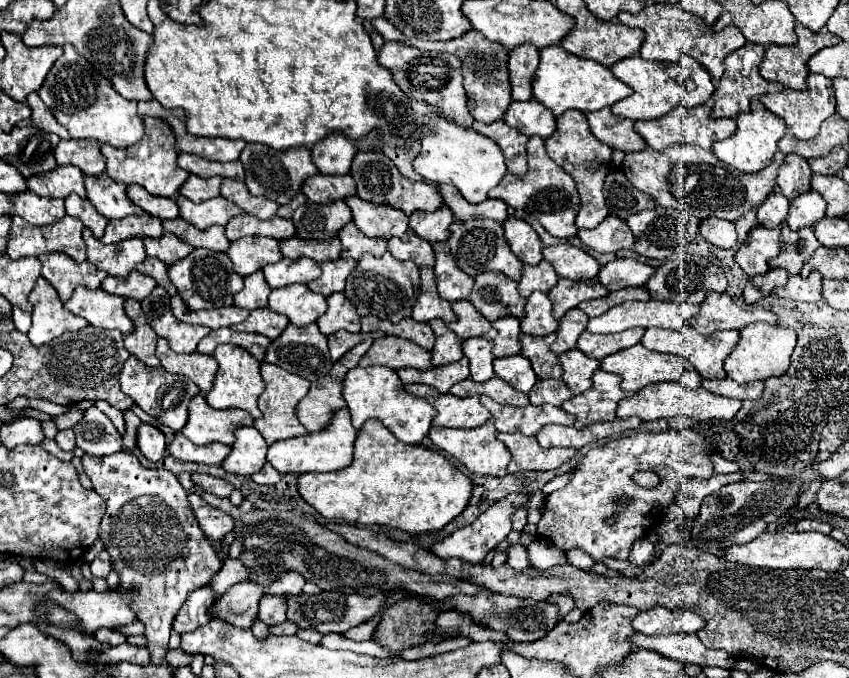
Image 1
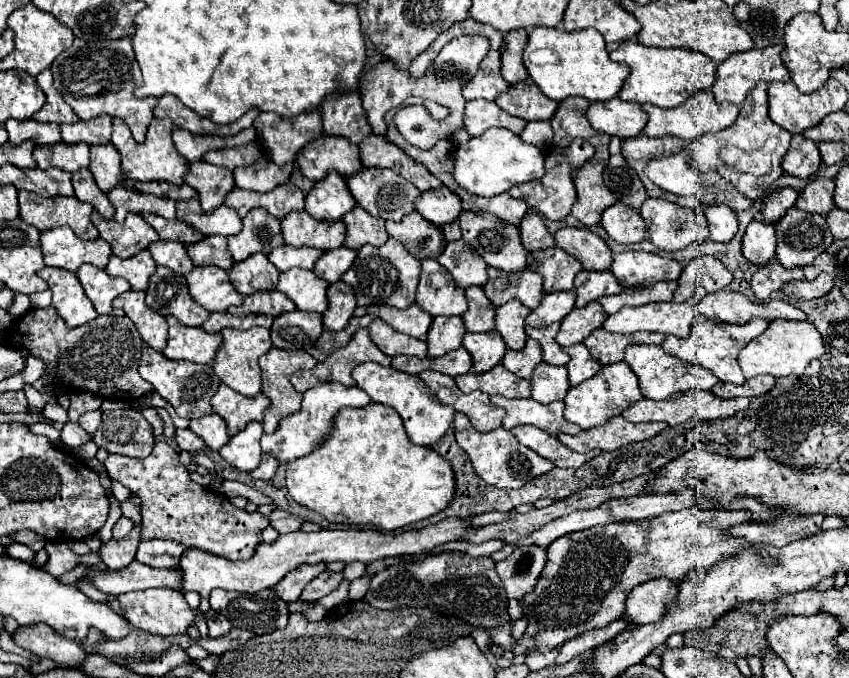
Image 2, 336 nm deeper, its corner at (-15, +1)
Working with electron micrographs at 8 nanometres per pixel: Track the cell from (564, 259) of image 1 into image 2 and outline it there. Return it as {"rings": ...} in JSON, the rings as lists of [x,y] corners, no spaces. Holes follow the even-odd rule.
{"rings":[[[564,227],[554,235],[556,245],[576,257],[588,271],[606,271],[612,265],[612,251],[604,239],[588,227]]]}

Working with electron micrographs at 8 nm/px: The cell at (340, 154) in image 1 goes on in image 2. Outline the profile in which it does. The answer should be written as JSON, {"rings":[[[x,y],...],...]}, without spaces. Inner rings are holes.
{"rings":[[[334,95],[322,109],[324,133],[360,145],[372,133],[360,95]]]}

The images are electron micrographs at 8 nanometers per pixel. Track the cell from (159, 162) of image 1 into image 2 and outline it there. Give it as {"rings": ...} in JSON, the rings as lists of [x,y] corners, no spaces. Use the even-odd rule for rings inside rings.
{"rings":[[[114,119],[112,143],[118,149],[118,153],[122,155],[124,175],[132,181],[166,181],[172,185],[182,185],[190,167],[188,167],[188,161],[176,151],[174,141],[172,141],[172,131],[174,131],[174,125],[168,119],[152,119],[146,141],[142,145],[138,145],[132,139],[126,123],[122,119]]]}

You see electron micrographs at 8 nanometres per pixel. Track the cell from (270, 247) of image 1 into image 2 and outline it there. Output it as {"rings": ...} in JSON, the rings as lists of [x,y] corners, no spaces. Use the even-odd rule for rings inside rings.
{"rings":[[[252,209],[242,223],[242,231],[228,239],[228,251],[232,253],[234,261],[244,261],[258,251],[268,255],[272,249],[284,245],[280,221],[268,215],[268,211]]]}

